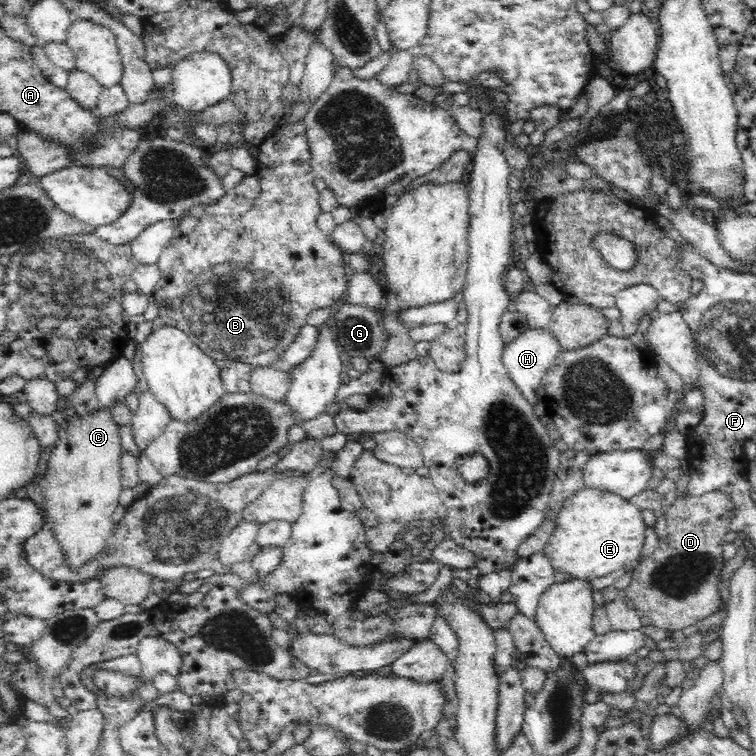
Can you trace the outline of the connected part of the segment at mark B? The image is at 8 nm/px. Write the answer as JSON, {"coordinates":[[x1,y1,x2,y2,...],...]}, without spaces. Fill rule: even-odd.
{"coordinates":[[303,119,284,123,281,129,274,131,271,136,267,136,257,147,258,156,255,175,258,177,262,193,256,199,248,199,232,192,226,192,213,205,207,206,198,224,196,224,196,228,186,236,173,238,168,248,162,251,157,262,161,278,152,295,159,307,159,316,162,320,188,334,193,339,193,343,197,344,205,353,214,355,216,359,239,360,253,367,272,367,274,363,282,358,286,348,296,340,300,328,308,324,306,318,314,310,336,306,342,302,348,286,346,270,344,269,347,255,334,245,317,225,317,218,319,214,322,214,322,210,318,205,319,192,314,185,315,176,310,166,310,146],[165,300,172,300,176,309,171,311,167,309]]}

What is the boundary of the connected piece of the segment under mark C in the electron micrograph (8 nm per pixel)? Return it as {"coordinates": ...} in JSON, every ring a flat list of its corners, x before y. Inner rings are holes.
{"coordinates":[[79,407,77,413,69,412,66,419,66,439,60,438,58,445,51,450,43,495,49,525,62,547,66,567,76,571,102,554,112,533,112,514,119,505,118,498,123,490,123,450,120,425,114,422,109,410,99,408,88,413]]}

